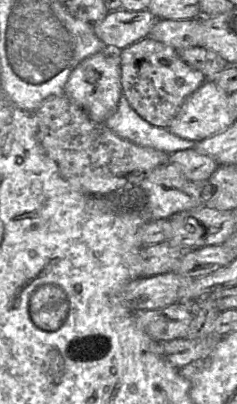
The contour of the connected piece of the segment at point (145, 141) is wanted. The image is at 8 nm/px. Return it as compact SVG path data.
M123 91L116 112L105 121L105 124L124 139L168 154L192 149L197 143L180 138L169 132L167 128L156 127L148 123L130 106Z

